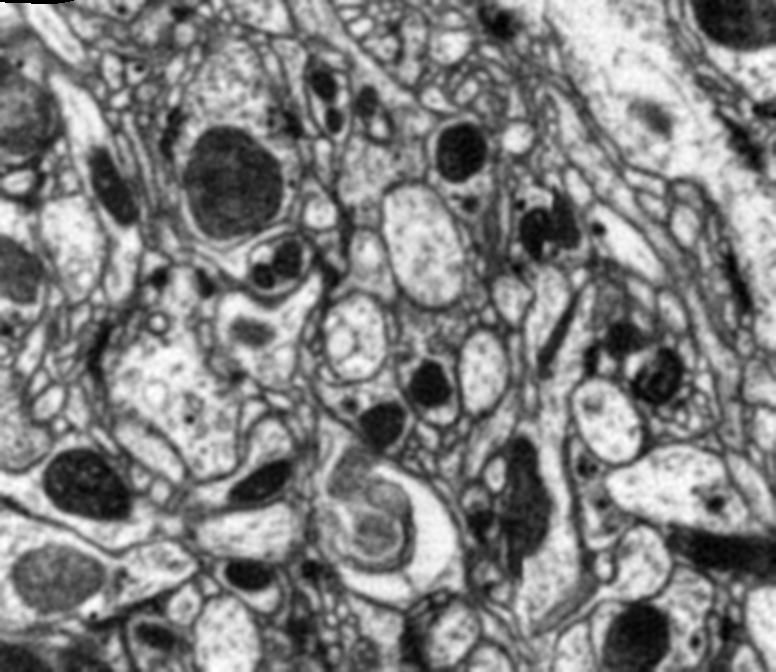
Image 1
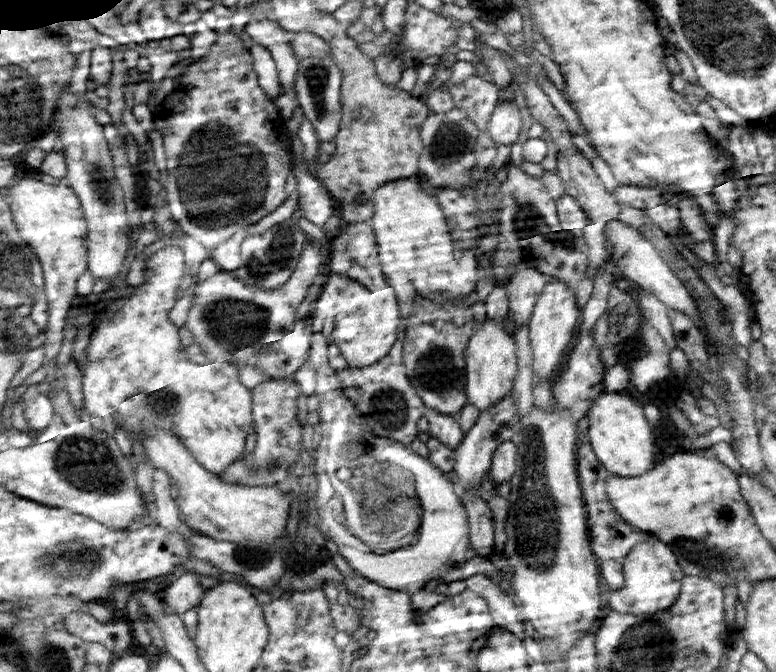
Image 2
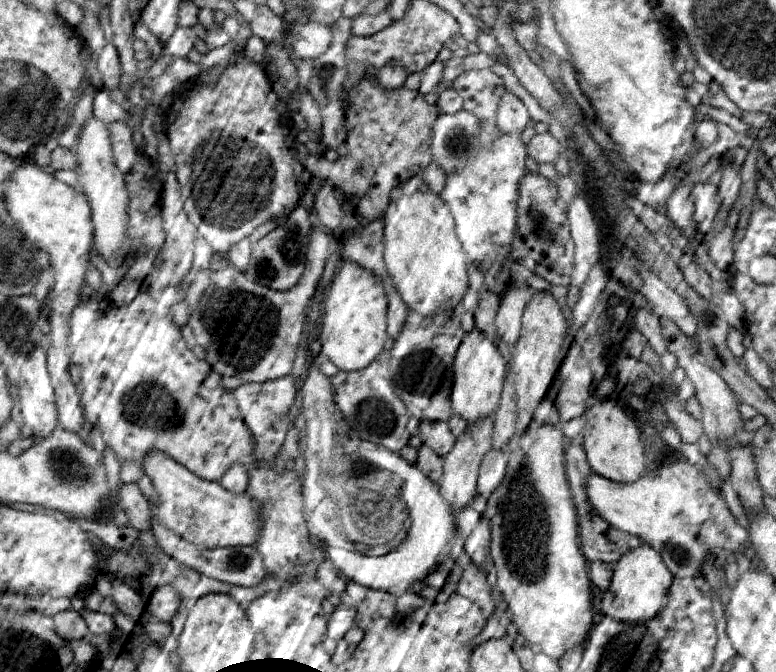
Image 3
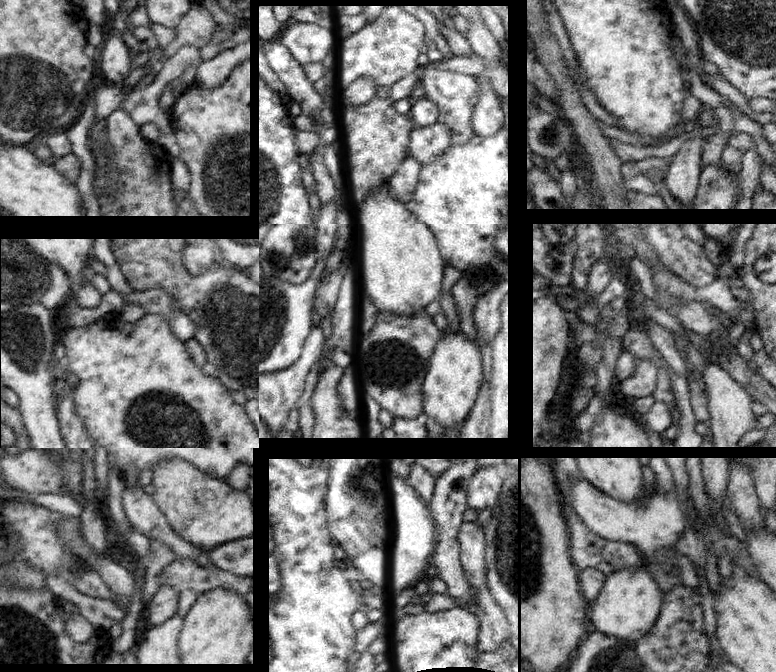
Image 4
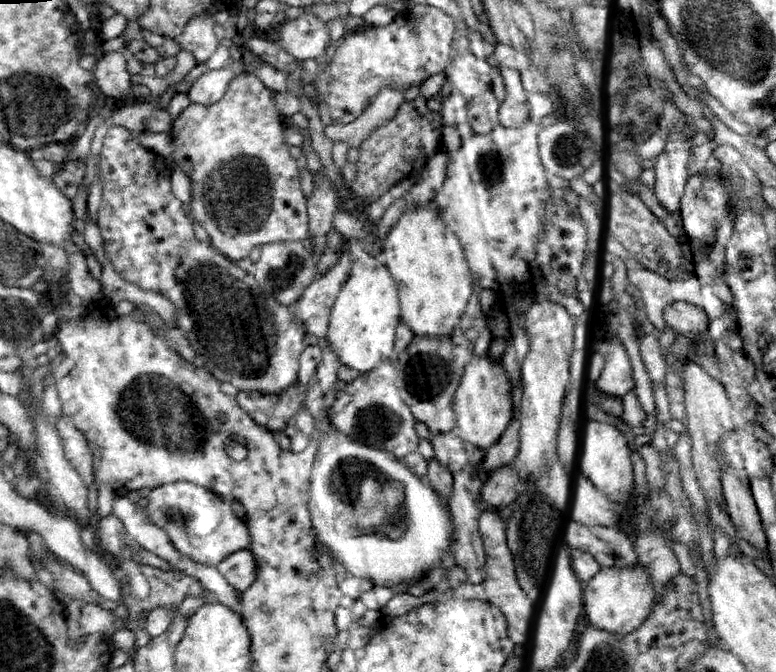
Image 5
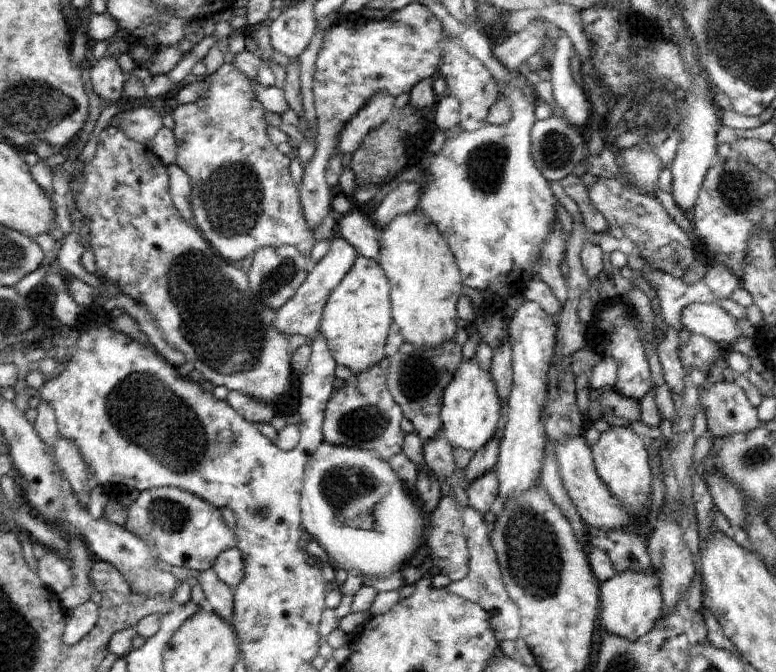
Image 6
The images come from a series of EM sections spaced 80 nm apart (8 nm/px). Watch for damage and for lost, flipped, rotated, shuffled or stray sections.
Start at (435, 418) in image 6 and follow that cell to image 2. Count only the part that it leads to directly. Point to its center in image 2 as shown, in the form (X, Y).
(435, 342)

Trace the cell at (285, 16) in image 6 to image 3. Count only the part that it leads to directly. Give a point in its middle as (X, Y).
(307, 41)

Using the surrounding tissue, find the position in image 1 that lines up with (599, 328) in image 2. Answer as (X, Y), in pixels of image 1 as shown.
(589, 318)

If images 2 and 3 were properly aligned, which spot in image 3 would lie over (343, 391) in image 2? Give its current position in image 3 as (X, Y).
(333, 395)

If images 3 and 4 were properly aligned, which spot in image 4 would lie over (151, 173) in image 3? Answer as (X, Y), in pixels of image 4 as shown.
(157, 163)

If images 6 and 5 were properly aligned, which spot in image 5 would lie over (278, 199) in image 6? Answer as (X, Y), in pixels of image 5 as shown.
(285, 200)

